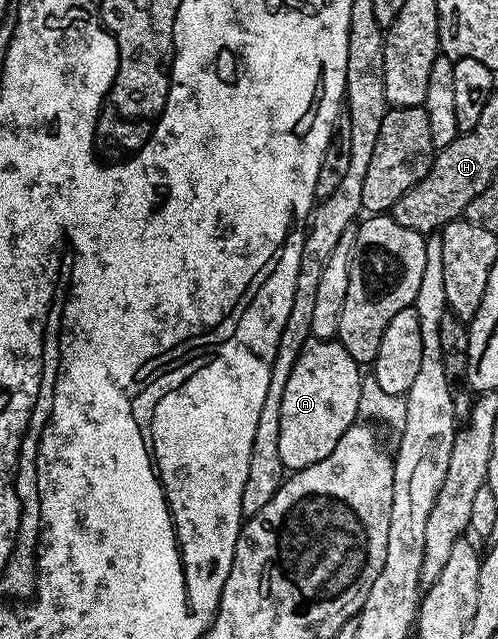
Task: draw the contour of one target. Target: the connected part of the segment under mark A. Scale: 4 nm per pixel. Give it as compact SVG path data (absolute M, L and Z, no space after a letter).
M313 338L305 343L304 348L299 352L299 356L295 360L295 366L291 368L291 376L287 379L287 388L283 388L283 404L279 407L279 460L282 467L286 471L296 472L305 470L311 464L317 464L319 460L323 460L335 452L335 444L339 444L339 440L343 436L343 432L347 432L347 428L351 428L359 418L359 396L361 395L361 379L363 377L362 367L347 352L347 348L343 348L343 344L336 340L327 338Z

